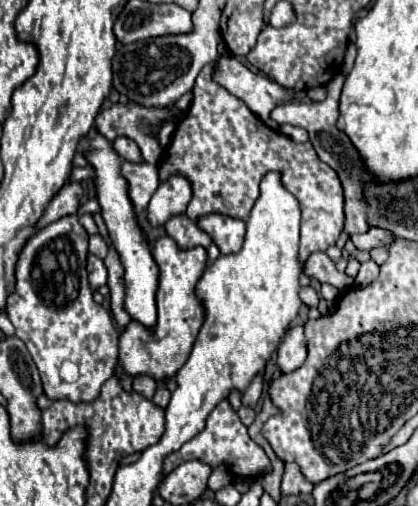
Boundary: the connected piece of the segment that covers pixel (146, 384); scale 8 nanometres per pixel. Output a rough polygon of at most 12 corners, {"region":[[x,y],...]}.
{"region":[[149,376],[133,381],[133,390],[153,398],[156,382]]}

